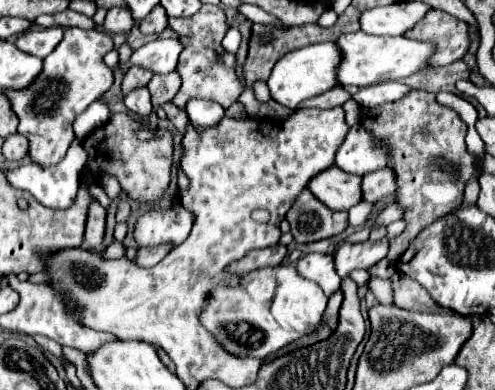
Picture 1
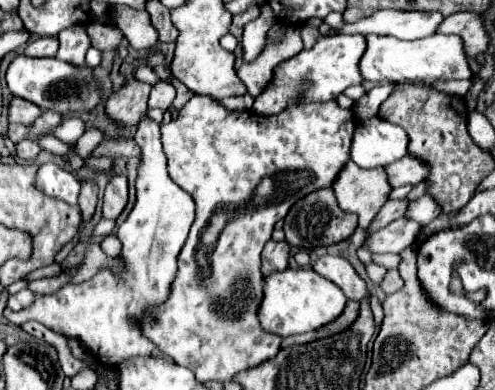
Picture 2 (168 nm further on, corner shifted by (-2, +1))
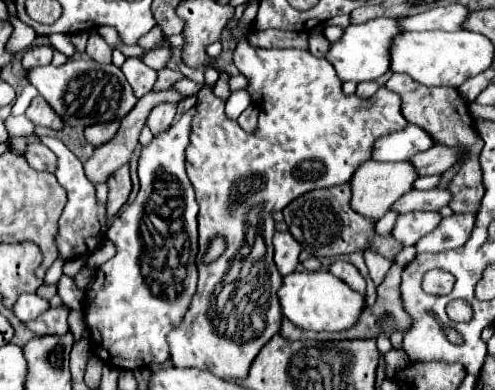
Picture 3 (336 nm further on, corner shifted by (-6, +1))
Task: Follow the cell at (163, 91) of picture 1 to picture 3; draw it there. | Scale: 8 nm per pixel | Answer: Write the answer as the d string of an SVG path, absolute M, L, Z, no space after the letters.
M162 103L158 105L150 117L148 117L148 127L154 135L170 129L172 121L174 121L174 115L176 115L176 105L170 105L170 103Z

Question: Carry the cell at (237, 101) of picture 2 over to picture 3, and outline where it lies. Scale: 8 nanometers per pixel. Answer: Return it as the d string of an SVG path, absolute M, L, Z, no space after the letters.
M246 90L232 91L225 103L225 112L229 118L237 120L248 105L250 105L250 95Z

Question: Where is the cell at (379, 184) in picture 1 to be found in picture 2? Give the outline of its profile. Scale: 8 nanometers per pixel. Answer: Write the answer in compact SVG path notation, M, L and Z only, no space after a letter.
M406 155L398 161L394 161L390 167L386 167L388 183L392 189L402 187L402 185L416 185L416 183L424 181L426 173L428 173L426 165L422 165L422 161L416 161L410 155Z

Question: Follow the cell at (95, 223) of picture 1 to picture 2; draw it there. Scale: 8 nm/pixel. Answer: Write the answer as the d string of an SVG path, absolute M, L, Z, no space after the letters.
M90 181L82 183L82 191L78 195L78 207L82 211L82 217L86 223L90 223L90 219L94 217L96 211L96 203L98 203L98 187Z

